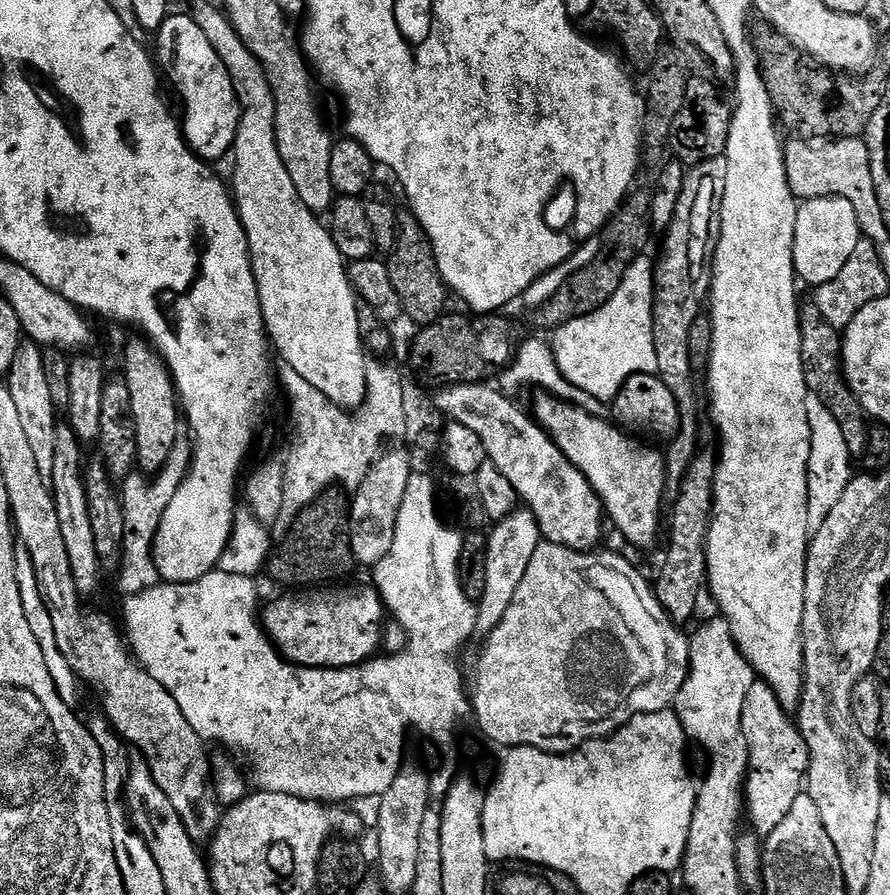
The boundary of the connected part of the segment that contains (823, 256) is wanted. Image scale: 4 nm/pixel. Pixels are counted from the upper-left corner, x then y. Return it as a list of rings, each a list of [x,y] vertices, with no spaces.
[[[823,196],[803,201],[797,207],[794,226],[794,266],[797,277],[811,286],[838,278],[838,273],[842,271],[842,266],[846,266],[860,239],[862,233],[858,226],[858,214],[854,214],[854,206],[850,206],[846,198]]]

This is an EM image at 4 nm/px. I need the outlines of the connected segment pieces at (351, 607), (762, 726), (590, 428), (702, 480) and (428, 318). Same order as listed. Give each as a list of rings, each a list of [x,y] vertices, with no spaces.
[[[375,587],[369,588],[340,588],[335,590],[312,590],[307,594],[285,594],[280,600],[269,603],[262,612],[262,627],[268,635],[272,645],[277,652],[290,664],[299,664],[301,668],[355,668],[358,664],[363,664],[375,657],[381,651],[381,640],[383,638],[384,626],[386,623],[386,609],[380,599],[380,593]]]
[[[757,682],[750,686],[750,690],[746,690],[746,703],[742,706],[742,722],[740,723],[740,730],[742,733],[743,743],[748,743],[748,752],[746,748],[746,783],[742,788],[742,796],[746,801],[746,820],[749,820],[752,823],[751,831],[755,833],[755,835],[766,838],[771,832],[776,829],[786,818],[786,814],[790,814],[790,806],[794,806],[794,798],[798,798],[805,791],[806,788],[806,773],[808,770],[808,747],[806,746],[806,742],[804,741],[804,736],[800,732],[797,721],[795,719],[792,720],[790,717],[789,709],[783,708],[778,702],[778,694],[774,694],[774,690],[768,684],[763,682]]]
[[[540,394],[540,397],[536,400],[536,414],[534,413],[534,420],[539,427],[543,428],[545,432],[551,436],[552,441],[558,445],[560,452],[563,454],[567,460],[569,460],[572,465],[579,470],[585,476],[586,479],[590,482],[590,486],[596,491],[597,496],[600,498],[600,503],[602,505],[603,511],[606,513],[607,519],[608,516],[612,519],[612,524],[633,544],[636,548],[652,548],[656,544],[656,539],[661,539],[662,536],[662,516],[660,520],[660,511],[665,511],[666,500],[664,504],[664,488],[666,489],[666,473],[664,470],[664,457],[665,453],[660,452],[659,447],[653,446],[651,443],[645,442],[627,432],[623,428],[617,426],[615,423],[609,422],[607,419],[600,419],[598,417],[591,416],[582,408],[577,408],[575,404],[568,403],[565,400],[560,399],[557,396],[552,396],[549,394]]]
[[[697,451],[696,457],[686,466],[686,474],[680,479],[675,489],[676,501],[671,501],[672,517],[666,520],[666,540],[668,536],[668,553],[664,556],[664,565],[656,576],[656,600],[660,603],[659,611],[671,623],[684,626],[687,620],[691,621],[695,614],[698,594],[705,591],[708,564],[706,562],[706,546],[708,545],[708,527],[712,521],[712,480],[716,477],[716,465],[718,456],[715,451]]]
[[[397,211],[396,226],[396,245],[389,253],[387,261],[391,285],[399,296],[406,318],[408,316],[418,326],[432,324],[445,313],[446,298],[448,299],[448,291],[434,258],[432,243],[428,240],[428,235],[420,229],[420,224],[411,211]]]

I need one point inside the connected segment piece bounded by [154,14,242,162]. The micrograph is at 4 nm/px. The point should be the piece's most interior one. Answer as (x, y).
(212, 112)

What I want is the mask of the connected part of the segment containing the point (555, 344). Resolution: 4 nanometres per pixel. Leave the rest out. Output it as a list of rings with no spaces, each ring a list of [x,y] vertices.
[[[648,254],[637,256],[635,262],[626,270],[626,274],[622,278],[622,282],[618,286],[618,290],[609,300],[603,304],[598,310],[594,310],[590,314],[586,314],[582,318],[574,318],[570,322],[566,322],[558,329],[555,329],[556,336],[550,340],[553,356],[556,359],[558,370],[565,378],[569,380],[578,390],[584,390],[593,396],[594,399],[600,399],[605,402],[615,400],[617,394],[620,393],[620,387],[625,384],[634,374],[655,374],[658,370],[658,354],[654,354],[654,330],[652,329],[652,297],[650,295],[654,287],[654,260],[648,257]]]

